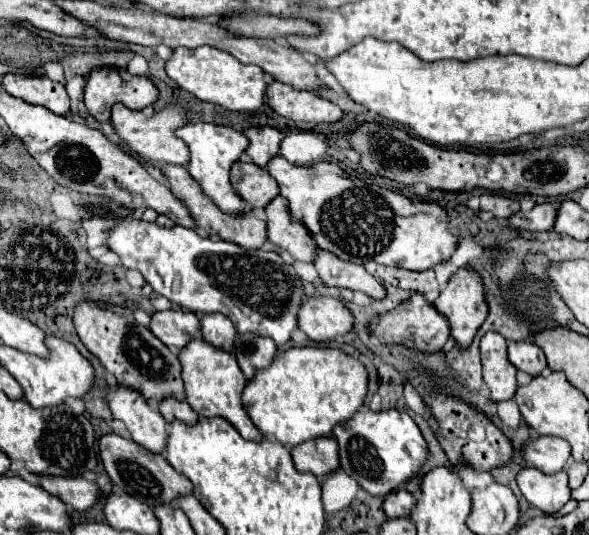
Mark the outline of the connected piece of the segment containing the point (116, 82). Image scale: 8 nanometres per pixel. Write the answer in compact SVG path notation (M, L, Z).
M102 67L94 69L88 79L86 79L86 89L84 89L84 105L88 113L98 121L98 123L110 123L110 111L114 103L124 103L128 109L144 109L152 105L158 99L158 89L148 77L136 77L130 75L126 69L112 69L112 67Z

